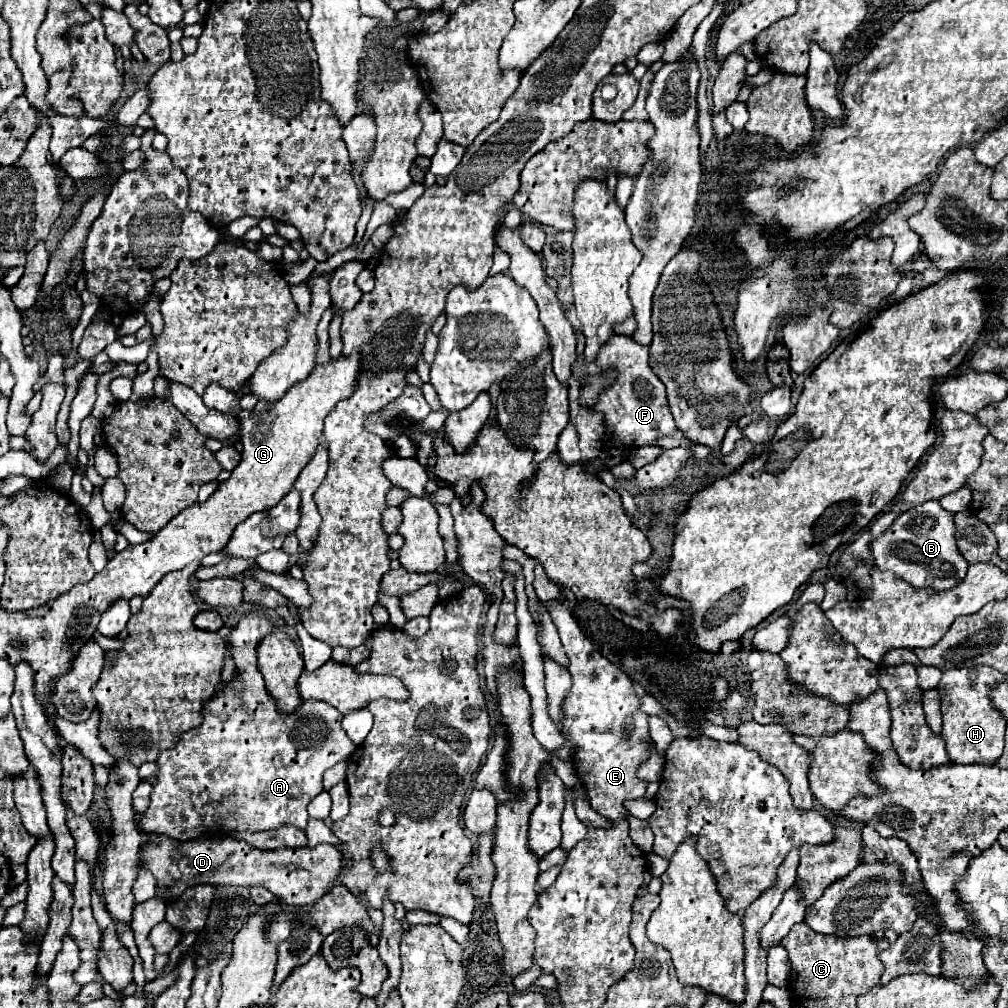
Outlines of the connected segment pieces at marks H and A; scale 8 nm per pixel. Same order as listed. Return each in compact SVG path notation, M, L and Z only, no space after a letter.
M990 666L954 668L954 670L946 670L942 674L942 680L938 684L938 692L940 692L940 700L942 700L942 718L944 718L942 738L946 740L946 748L948 748L952 762L956 762L956 764L994 764L1002 756L1006 718L1002 716L1000 710L996 710L996 706L990 698L990 692L1002 680L1004 680L1004 674Z
M252 608L240 618L234 632L228 636L232 644L232 658L236 662L236 674L228 686L218 686L216 696L204 706L204 722L182 734L172 750L164 750L158 756L160 772L158 782L150 794L150 806L140 822L144 832L158 832L174 840L194 840L200 836L216 836L230 832L258 832L274 830L280 826L296 826L306 830L308 802L318 796L322 788L322 776L338 762L346 762L356 744L342 730L342 712L322 700L302 700L292 714L278 710L276 700L266 692L264 682L258 678L256 646L258 638L264 638L272 630L268 614Z

